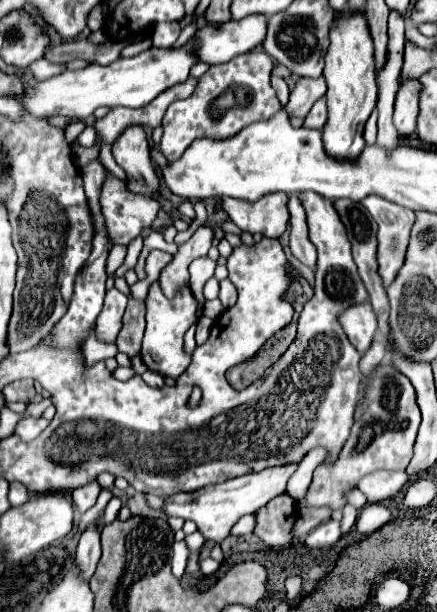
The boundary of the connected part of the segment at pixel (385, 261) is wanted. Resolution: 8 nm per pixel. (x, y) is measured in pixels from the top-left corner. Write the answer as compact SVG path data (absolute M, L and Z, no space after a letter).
M368 195L362 205L378 223L378 265L384 287L392 283L396 269L404 263L404 249L412 229L412 211L402 205L390 203L378 195Z

